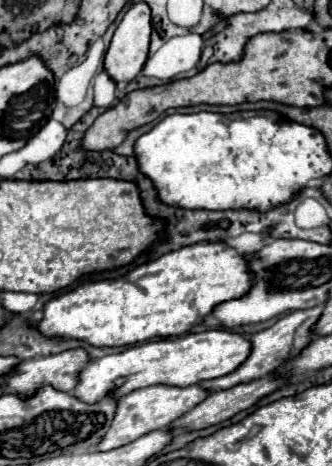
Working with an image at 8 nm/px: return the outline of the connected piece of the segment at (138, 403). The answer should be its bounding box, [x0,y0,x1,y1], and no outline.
[97,384,209,450]

